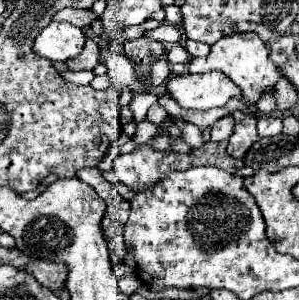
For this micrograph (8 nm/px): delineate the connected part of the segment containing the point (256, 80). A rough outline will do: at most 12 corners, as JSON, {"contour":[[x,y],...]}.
{"contour":[[237,33],[191,59],[223,71],[253,105],[281,79],[257,33]]}

